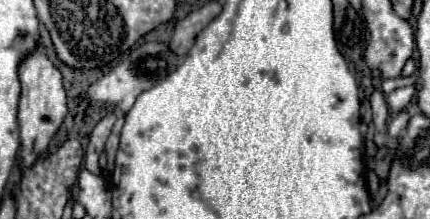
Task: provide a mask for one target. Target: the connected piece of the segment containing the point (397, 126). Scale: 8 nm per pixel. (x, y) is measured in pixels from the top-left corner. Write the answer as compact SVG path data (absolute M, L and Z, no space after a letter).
M401 111L393 121L391 121L391 125L389 125L389 135L391 137L399 137L399 133L405 129L405 125L407 125L407 119L409 119L409 115L407 115L407 111Z

